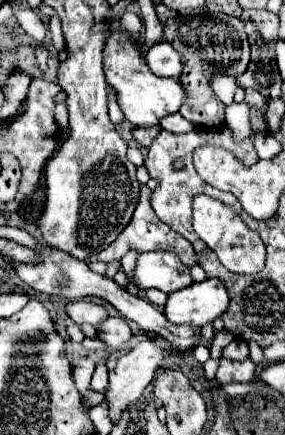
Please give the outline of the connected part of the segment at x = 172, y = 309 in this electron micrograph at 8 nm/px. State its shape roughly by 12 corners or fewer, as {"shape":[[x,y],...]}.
{"shape":[[219,279],[169,295],[171,323],[203,327],[227,309]]}

